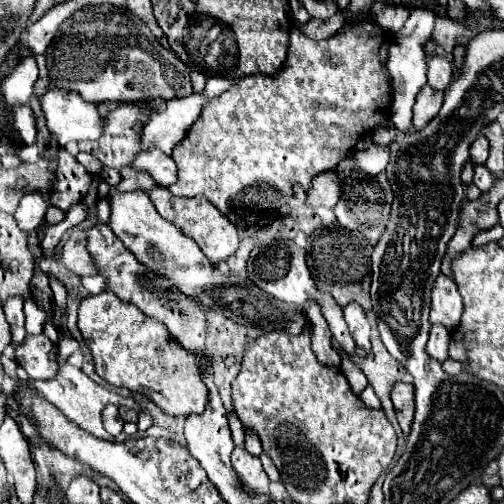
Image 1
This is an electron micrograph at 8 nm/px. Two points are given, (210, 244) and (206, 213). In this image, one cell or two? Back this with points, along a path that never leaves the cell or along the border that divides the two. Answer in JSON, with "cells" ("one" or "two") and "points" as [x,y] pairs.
{"cells":"one","points":[[217,226]]}

